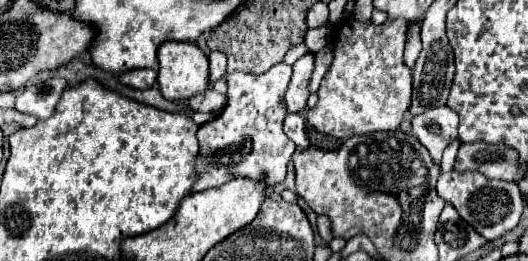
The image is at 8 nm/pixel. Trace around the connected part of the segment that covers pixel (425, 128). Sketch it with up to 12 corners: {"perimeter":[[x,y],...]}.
{"perimeter":[[449,107],[411,119],[413,135],[437,165],[457,137],[459,117]]}

